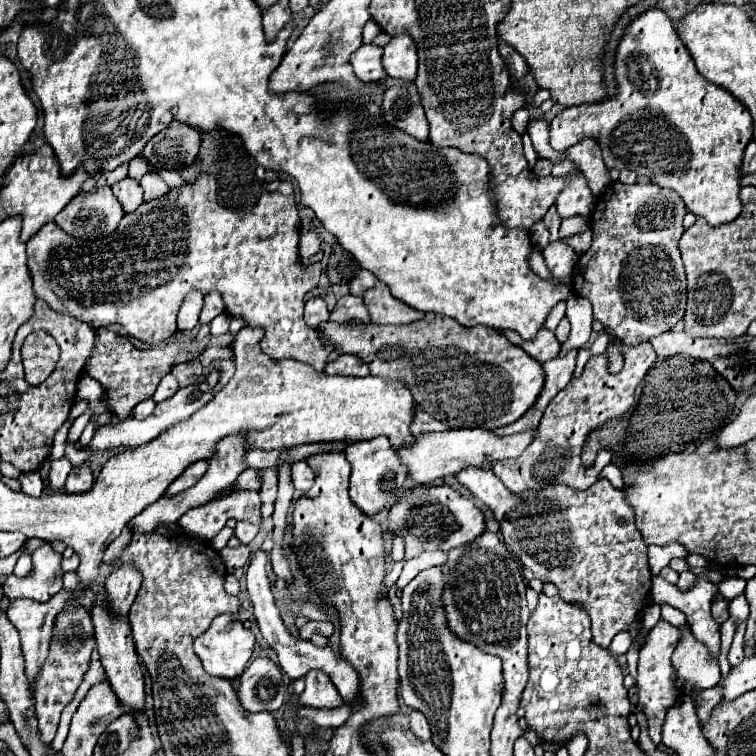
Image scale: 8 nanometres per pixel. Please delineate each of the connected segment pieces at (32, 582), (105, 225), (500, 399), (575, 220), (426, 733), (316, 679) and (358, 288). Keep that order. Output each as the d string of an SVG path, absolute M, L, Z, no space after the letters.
M44 542L32 554L34 570L26 578L8 576L4 584L6 598L30 598L38 602L48 602L56 592L62 590L62 554L54 552L48 542Z
M108 186L94 188L88 194L78 194L56 216L56 224L70 236L80 240L98 240L110 236L120 220L124 208Z
M426 314L422 320L406 326L380 326L380 324L340 324L324 322L318 328L318 336L324 346L332 346L338 352L358 354L368 366L372 376L384 376L390 380L404 380L414 394L418 406L432 418L448 424L450 428L500 428L522 418L538 400L544 386L544 370L522 348L516 348L506 336L494 328L484 326L460 326L452 318Z
M570 216L570 218L562 220L560 234L578 234L578 232L584 232L588 228L590 228L590 220L588 218L584 218L584 216Z
M412 712L410 714L410 730L420 738L420 740L428 740L430 738L430 726L428 726L428 720L422 712Z
M308 672L306 676L306 688L296 700L300 706L308 708L340 708L344 700L340 700L340 694L336 692L334 684L324 676L324 672Z
M360 270L360 272L354 276L354 280L350 282L350 294L362 296L362 292L368 290L368 288L372 288L374 282L376 282L376 276L372 276L372 272Z

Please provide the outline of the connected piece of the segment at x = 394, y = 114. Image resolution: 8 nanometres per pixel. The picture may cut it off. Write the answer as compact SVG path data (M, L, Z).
M414 82L394 84L386 88L382 110L388 124L418 140L428 140L428 120Z

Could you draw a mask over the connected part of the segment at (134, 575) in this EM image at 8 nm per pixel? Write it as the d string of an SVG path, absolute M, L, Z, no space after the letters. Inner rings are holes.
M124 566L114 570L106 578L106 592L110 598L110 608L116 616L126 616L142 584L142 574L134 566Z

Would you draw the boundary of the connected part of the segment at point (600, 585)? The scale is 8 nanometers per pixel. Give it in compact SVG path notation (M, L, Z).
M466 468L454 478L496 514L502 538L508 550L518 558L522 574L528 580L538 578L540 582L552 582L564 602L580 606L590 616L594 642L598 646L608 648L612 638L624 630L630 632L632 640L636 638L642 616L648 608L652 572L648 566L648 544L644 544L632 520L632 508L628 508L622 490L614 488L606 478L602 478L588 490L574 490L566 484L554 484L548 488L524 490L520 494L514 494L500 482L500 478L492 470L480 468Z

